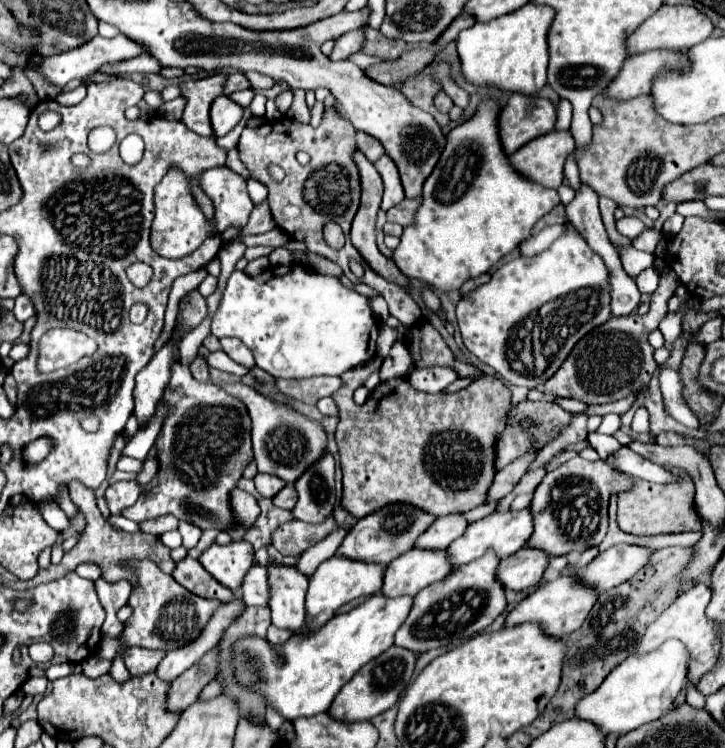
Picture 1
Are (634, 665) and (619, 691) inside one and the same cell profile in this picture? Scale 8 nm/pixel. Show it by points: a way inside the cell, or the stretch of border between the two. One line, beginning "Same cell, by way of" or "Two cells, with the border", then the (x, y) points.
Same cell, by way of (620, 678)

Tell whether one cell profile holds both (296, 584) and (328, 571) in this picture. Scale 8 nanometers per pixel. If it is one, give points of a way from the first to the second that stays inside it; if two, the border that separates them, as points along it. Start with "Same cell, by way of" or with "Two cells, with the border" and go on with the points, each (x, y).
Two cells, with the border (309, 577), (308, 590), (306, 593), (305, 600), (306, 618), (304, 623), (304, 629), (309, 629), (310, 631)

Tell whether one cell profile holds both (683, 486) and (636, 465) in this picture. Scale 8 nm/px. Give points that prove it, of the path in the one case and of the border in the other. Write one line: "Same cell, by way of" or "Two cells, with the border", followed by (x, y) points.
Two cells, with the border (630, 477), (640, 478), (654, 483), (669, 483), (674, 481), (674, 475), (672, 475), (670, 471), (665, 470), (662, 467), (662, 465)

